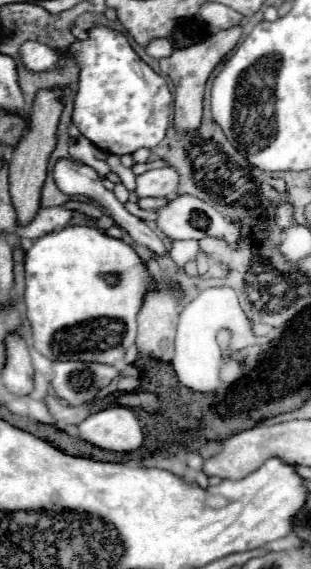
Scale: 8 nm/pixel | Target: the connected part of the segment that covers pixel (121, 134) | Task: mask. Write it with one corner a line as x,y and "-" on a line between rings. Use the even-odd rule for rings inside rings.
95,25
89,37
75,41
69,49
59,51
43,41
25,41
19,59
33,73
59,69
61,55
69,53
79,65
79,87
73,101
73,125
97,149
113,155
127,155
141,147
153,149
165,137
169,125
169,105
173,101
167,81
155,73
131,47
129,39
111,27

